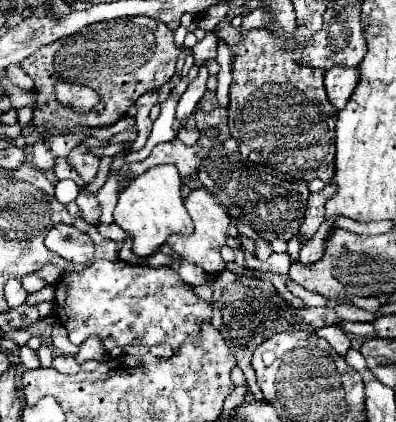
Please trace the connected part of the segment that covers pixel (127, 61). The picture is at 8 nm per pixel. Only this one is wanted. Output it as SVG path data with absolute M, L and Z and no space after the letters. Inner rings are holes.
M125 17L89 25L73 37L65 37L61 41L55 41L53 45L45 45L45 49L37 49L33 57L27 57L21 63L21 69L35 81L35 91L39 93L37 113L33 113L33 121L37 125L47 125L59 133L65 133L79 125L113 125L127 115L127 109L143 93L161 89L175 75L177 55L179 49L173 43L173 31L151 17ZM57 81L81 83L85 87L91 87L93 91L97 91L99 103L89 113L75 113L75 109L69 109L55 99L53 85Z

